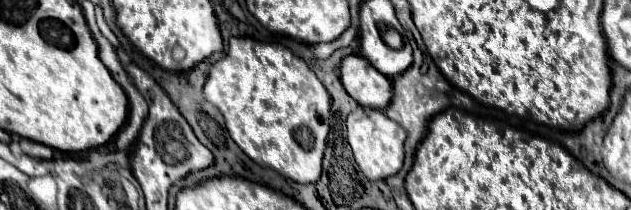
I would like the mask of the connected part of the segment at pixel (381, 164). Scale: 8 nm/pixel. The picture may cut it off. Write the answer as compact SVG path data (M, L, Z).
M358 107L352 111L346 119L346 129L348 129L348 143L352 147L354 159L360 167L360 171L370 179L386 179L394 173L400 171L402 161L404 161L404 139L406 131L396 123L386 117L384 111L370 109L370 107Z

